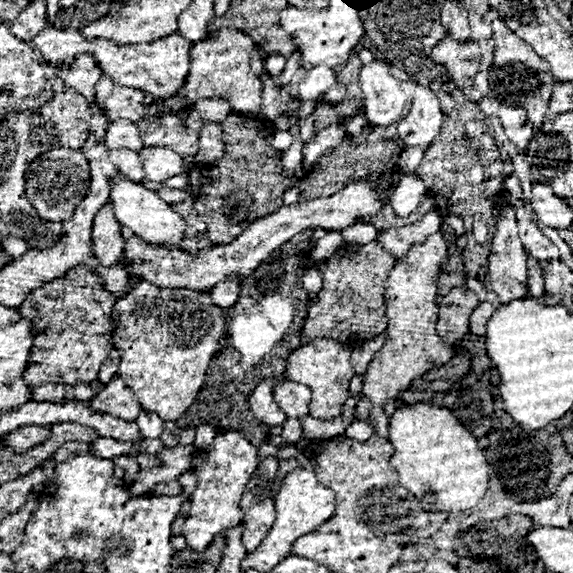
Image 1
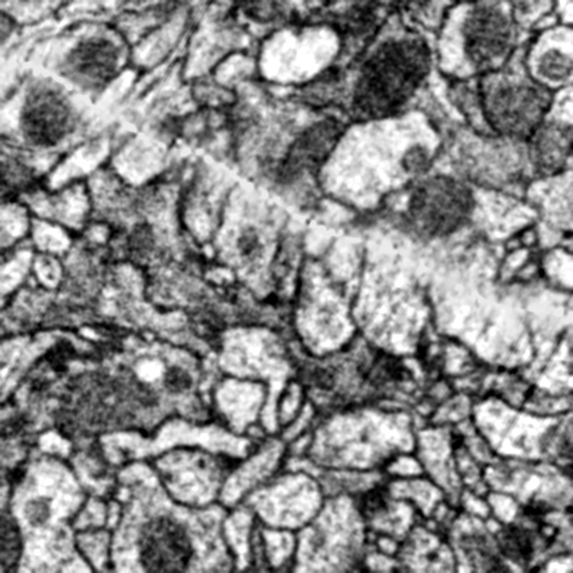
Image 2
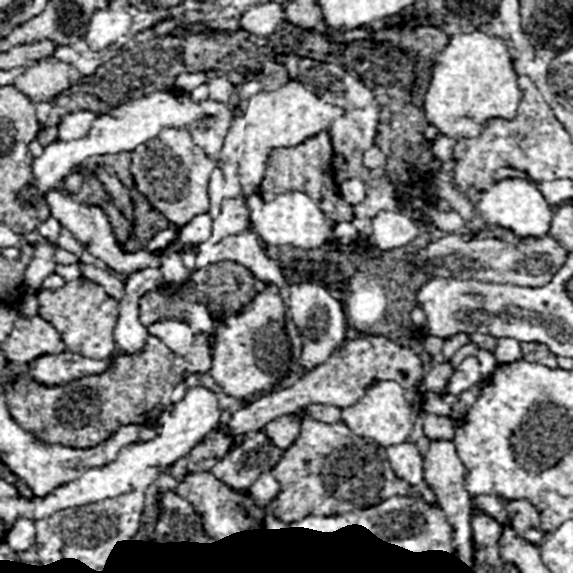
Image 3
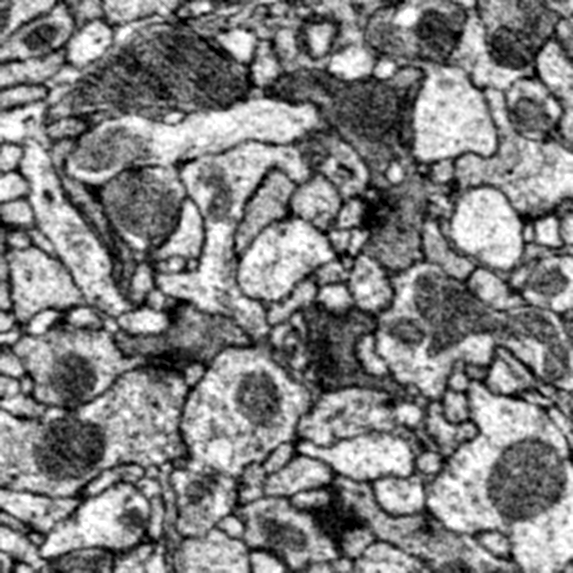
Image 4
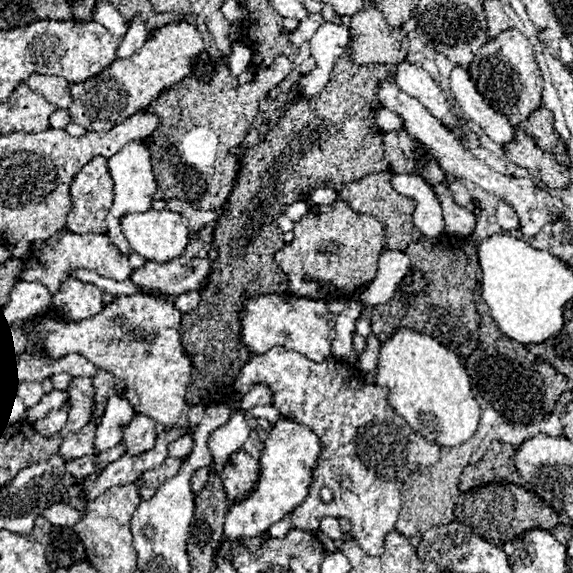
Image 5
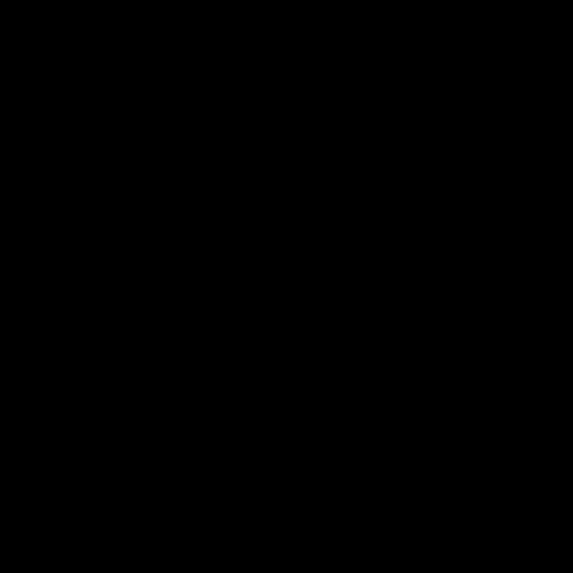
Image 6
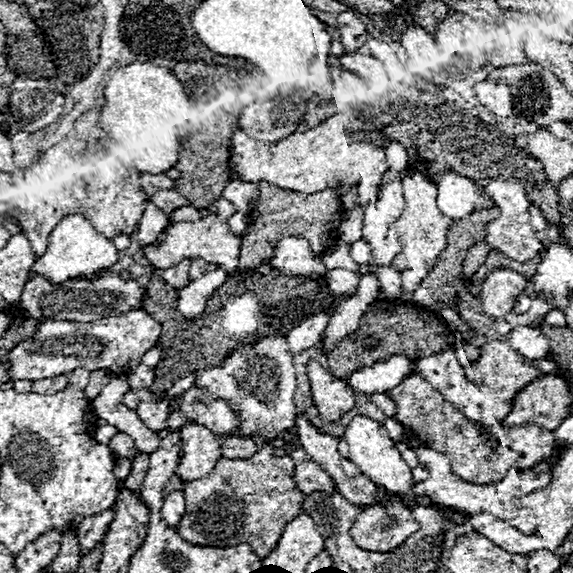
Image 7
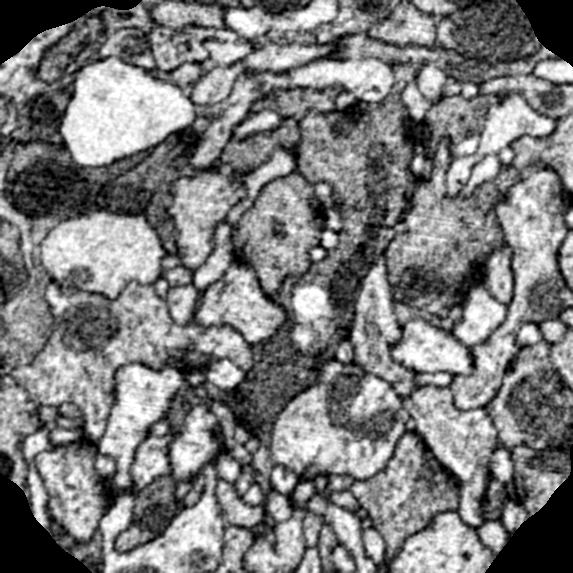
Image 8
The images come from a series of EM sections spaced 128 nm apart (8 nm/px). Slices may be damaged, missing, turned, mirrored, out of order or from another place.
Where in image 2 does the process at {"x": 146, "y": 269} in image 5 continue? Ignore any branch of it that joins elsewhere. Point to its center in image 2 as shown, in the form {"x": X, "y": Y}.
{"x": 290, "y": 407}

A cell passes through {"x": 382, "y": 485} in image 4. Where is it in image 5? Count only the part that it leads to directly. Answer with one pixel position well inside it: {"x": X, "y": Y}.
{"x": 31, "y": 393}

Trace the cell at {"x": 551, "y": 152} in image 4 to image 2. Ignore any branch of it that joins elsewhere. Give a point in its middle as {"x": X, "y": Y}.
{"x": 438, "y": 229}

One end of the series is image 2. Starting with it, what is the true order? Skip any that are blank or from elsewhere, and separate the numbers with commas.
2, 5, 8, 1, 7, 3, 4

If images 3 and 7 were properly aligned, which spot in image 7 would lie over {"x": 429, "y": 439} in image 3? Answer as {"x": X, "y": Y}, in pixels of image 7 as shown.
{"x": 144, "y": 473}

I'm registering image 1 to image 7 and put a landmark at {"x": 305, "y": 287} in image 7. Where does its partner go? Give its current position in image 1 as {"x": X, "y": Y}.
{"x": 290, "y": 280}

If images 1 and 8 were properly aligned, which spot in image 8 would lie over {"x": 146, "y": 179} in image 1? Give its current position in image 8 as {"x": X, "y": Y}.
{"x": 486, "y": 334}

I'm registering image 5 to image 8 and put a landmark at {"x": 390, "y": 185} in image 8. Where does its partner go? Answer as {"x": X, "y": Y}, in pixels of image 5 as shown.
{"x": 290, "y": 141}

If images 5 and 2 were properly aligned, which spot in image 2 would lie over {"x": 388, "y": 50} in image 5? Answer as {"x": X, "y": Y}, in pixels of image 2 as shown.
{"x": 65, "y": 170}

